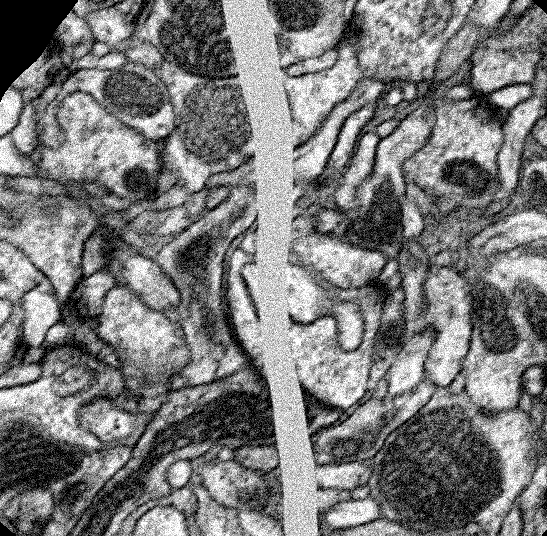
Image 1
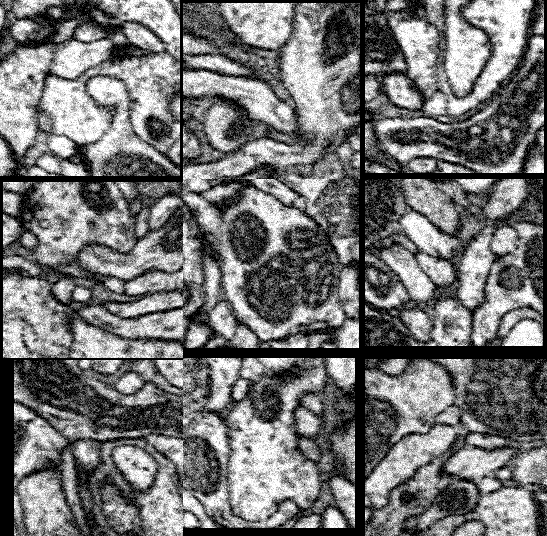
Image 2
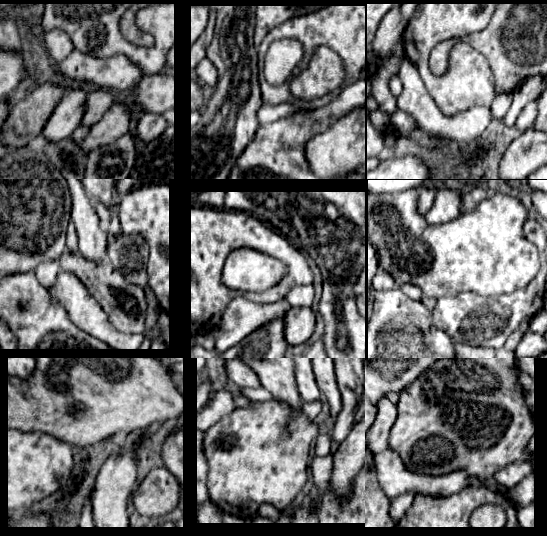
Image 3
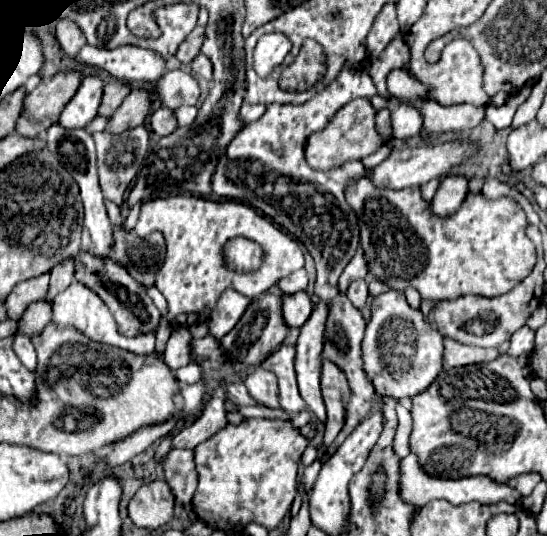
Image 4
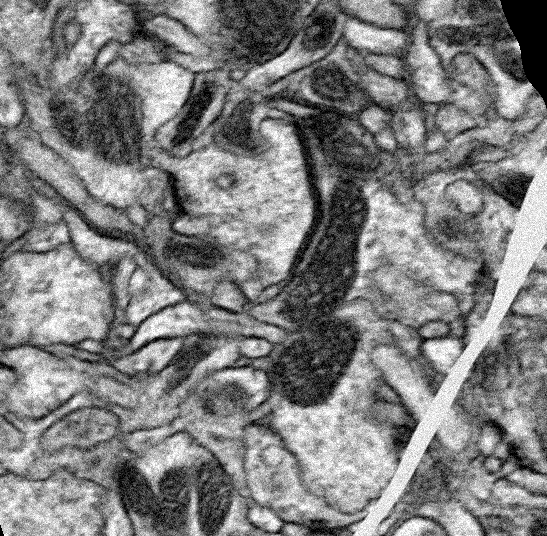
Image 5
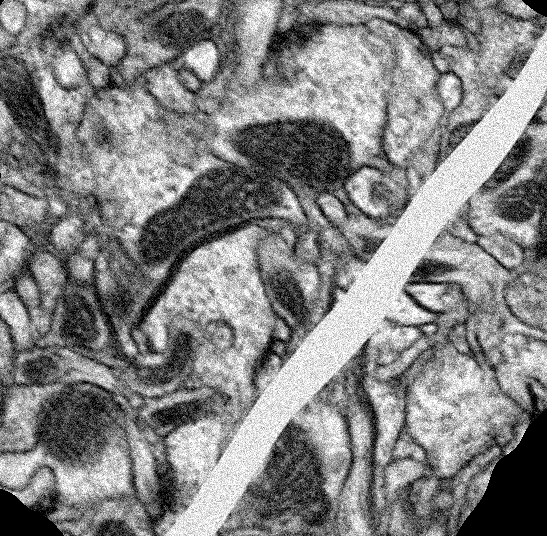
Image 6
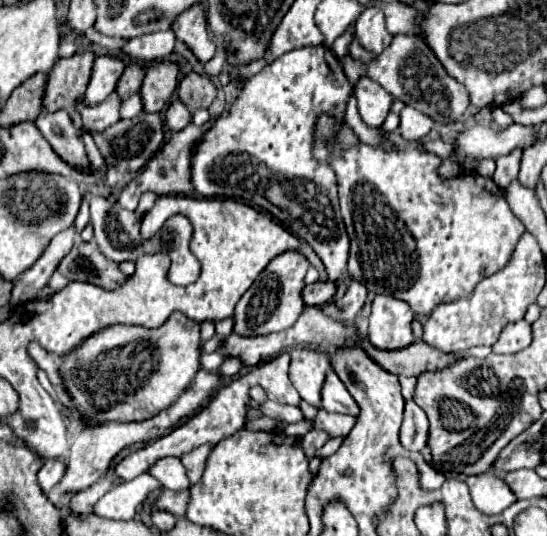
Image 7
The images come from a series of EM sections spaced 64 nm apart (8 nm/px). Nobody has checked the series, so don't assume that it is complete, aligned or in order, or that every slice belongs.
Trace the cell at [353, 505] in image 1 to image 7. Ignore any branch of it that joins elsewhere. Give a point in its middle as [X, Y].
[107, 69]

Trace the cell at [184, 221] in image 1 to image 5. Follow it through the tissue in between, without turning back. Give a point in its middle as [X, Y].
[186, 318]

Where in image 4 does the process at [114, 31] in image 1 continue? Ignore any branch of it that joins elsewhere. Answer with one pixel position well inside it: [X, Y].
[522, 342]

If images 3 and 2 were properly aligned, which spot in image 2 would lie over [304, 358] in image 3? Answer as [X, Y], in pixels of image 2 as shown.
[172, 282]

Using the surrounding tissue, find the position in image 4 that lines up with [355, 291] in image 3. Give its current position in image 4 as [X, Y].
[347, 278]

